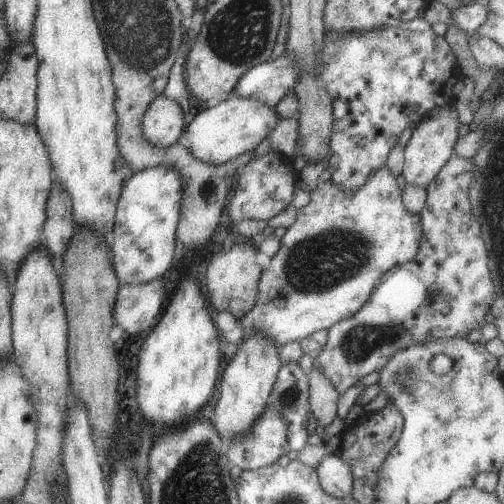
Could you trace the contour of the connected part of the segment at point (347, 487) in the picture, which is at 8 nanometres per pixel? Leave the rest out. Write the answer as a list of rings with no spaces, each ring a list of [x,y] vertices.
[[[329,453],[321,458],[321,462],[314,469],[325,494],[333,498],[350,496],[353,478],[349,467],[340,456]]]

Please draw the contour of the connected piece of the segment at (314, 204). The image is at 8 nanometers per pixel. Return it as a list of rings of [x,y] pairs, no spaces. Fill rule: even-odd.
[[[386,165],[381,166],[379,170],[375,170],[375,172],[367,178],[365,184],[361,184],[359,188],[355,188],[355,190],[351,190],[351,192],[349,192],[349,190],[343,192],[339,186],[333,184],[330,180],[323,181],[318,179],[315,188],[309,192],[309,202],[305,206],[296,209],[294,222],[285,229],[280,239],[279,249],[276,254],[270,258],[269,265],[260,272],[257,300],[253,308],[251,308],[249,312],[246,312],[240,318],[241,320],[239,319],[244,333],[242,337],[249,336],[251,332],[261,332],[263,336],[267,336],[269,340],[273,340],[273,343],[279,347],[281,344],[285,344],[285,342],[301,340],[301,338],[305,338],[305,336],[316,330],[327,330],[336,322],[353,316],[355,311],[359,310],[359,307],[363,306],[363,304],[369,300],[373,288],[379,284],[379,278],[381,278],[389,268],[413,260],[413,256],[417,254],[417,248],[419,248],[421,233],[422,228],[419,214],[411,214],[411,212],[405,210],[405,206],[403,206],[402,202],[402,190],[399,189],[396,177],[390,173]]]

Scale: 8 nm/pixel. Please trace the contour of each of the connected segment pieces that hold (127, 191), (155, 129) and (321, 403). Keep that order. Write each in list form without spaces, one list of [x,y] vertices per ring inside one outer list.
[[[153,166],[134,172],[124,182],[116,204],[109,242],[109,259],[119,284],[151,282],[161,277],[173,262],[181,190],[181,176],[171,166]]]
[[[163,95],[154,98],[143,113],[141,132],[143,138],[157,146],[165,148],[177,143],[184,131],[183,112],[177,102]]]
[[[312,368],[307,374],[308,384],[308,401],[311,414],[313,414],[316,424],[325,428],[333,418],[337,410],[338,392],[331,386],[331,382],[317,370]]]

